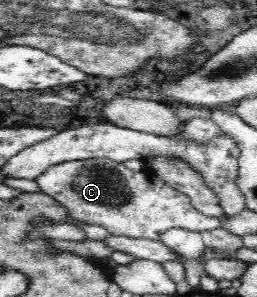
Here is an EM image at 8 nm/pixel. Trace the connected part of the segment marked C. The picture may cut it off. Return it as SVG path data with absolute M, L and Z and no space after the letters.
M106 158L82 159L80 161L66 161L53 165L34 179L40 191L56 199L68 212L70 217L84 223L102 225L110 234L126 236L134 239L146 238L158 240L169 229L180 228L190 231L212 231L222 228L223 218L207 217L198 212L188 195L170 187L162 181L152 170L146 167L141 171L132 171L122 163Z

